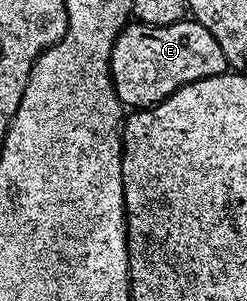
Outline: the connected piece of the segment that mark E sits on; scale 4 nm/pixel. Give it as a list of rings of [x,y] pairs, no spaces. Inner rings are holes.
[[[132,20],[114,40],[108,70],[121,107],[147,108],[158,105],[186,84],[229,73],[230,67],[218,40],[194,20],[165,26]]]

